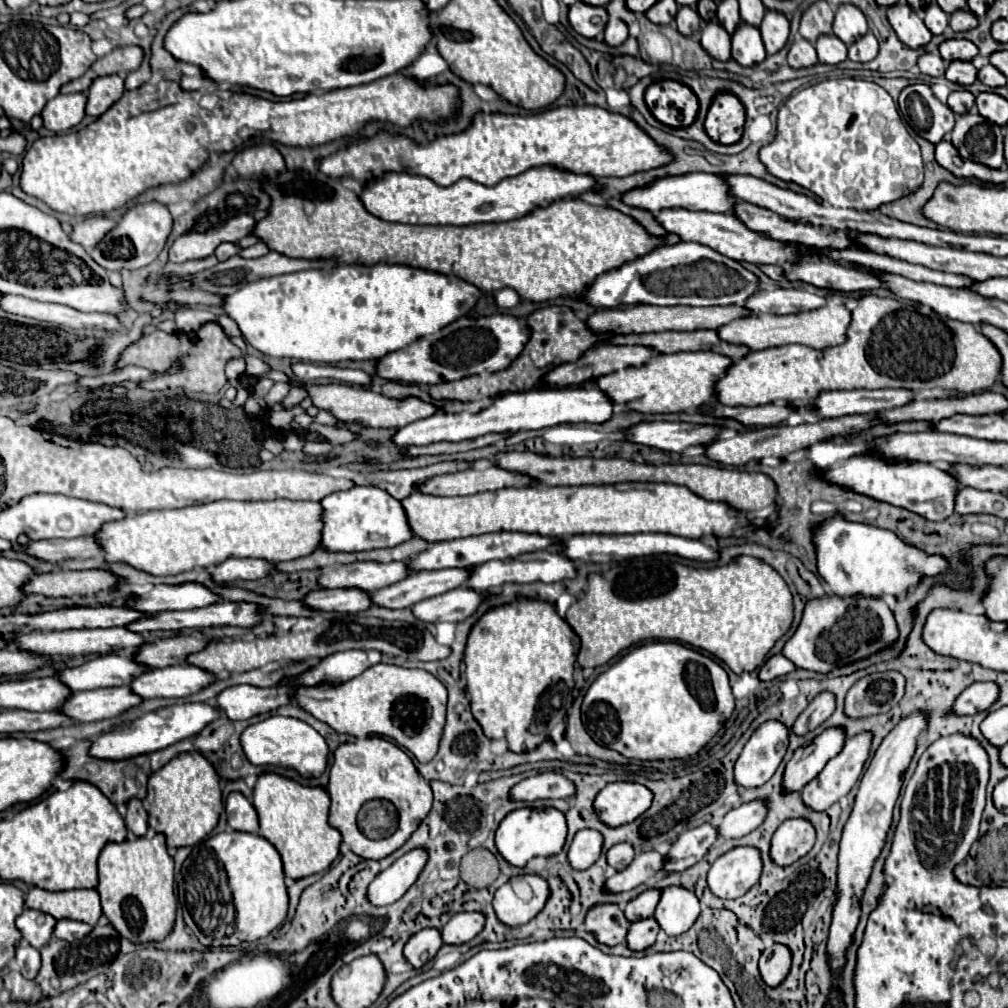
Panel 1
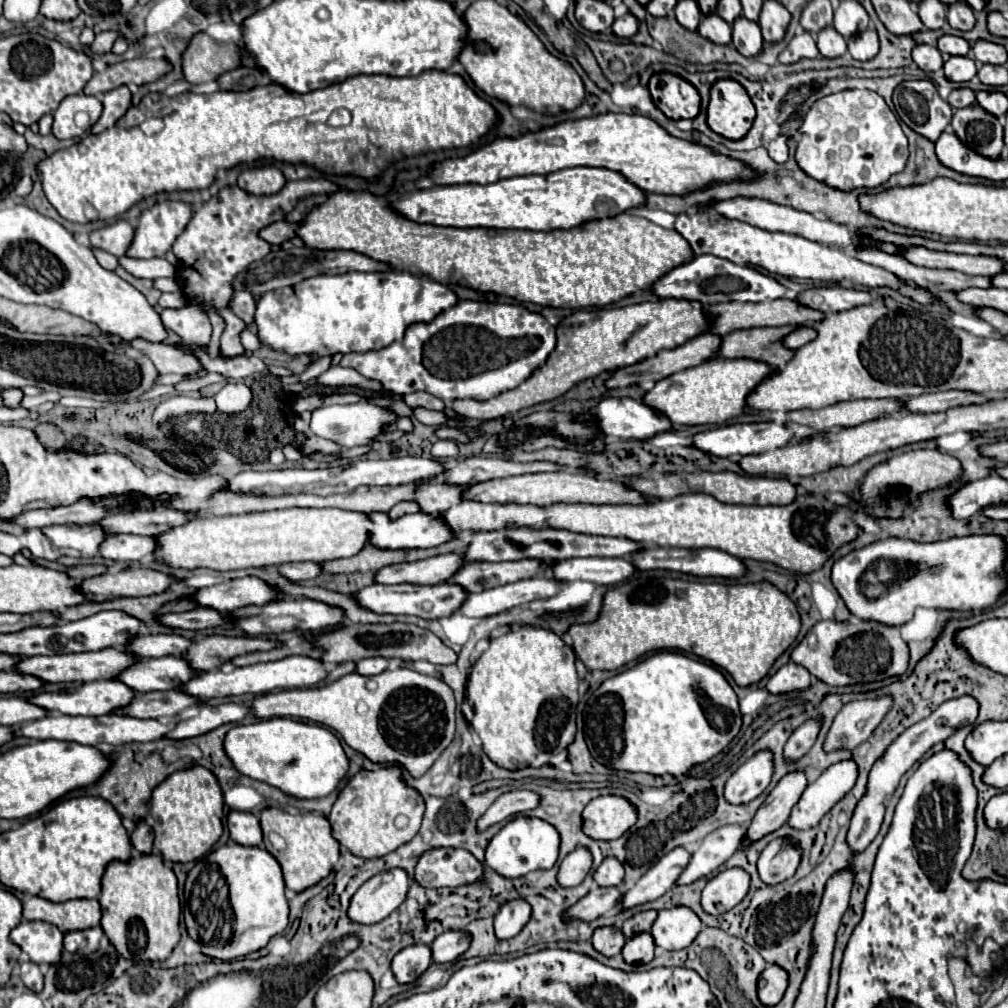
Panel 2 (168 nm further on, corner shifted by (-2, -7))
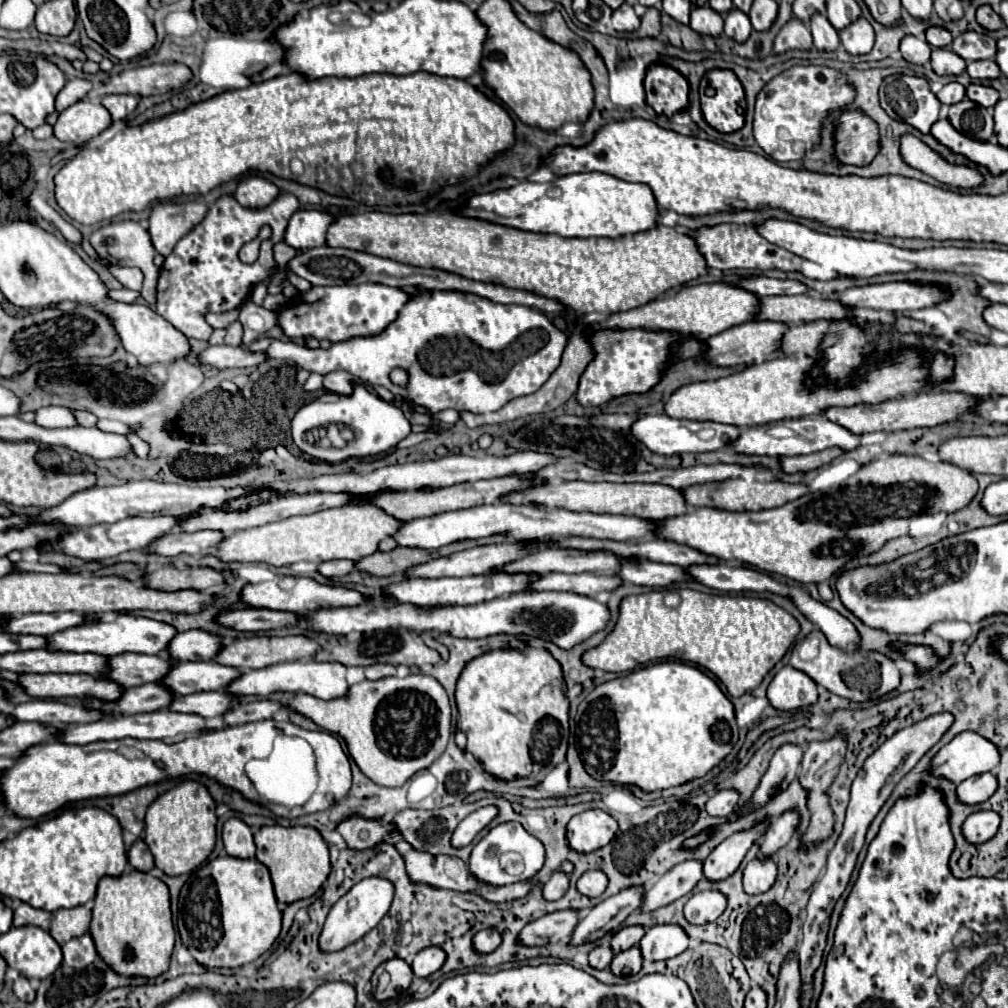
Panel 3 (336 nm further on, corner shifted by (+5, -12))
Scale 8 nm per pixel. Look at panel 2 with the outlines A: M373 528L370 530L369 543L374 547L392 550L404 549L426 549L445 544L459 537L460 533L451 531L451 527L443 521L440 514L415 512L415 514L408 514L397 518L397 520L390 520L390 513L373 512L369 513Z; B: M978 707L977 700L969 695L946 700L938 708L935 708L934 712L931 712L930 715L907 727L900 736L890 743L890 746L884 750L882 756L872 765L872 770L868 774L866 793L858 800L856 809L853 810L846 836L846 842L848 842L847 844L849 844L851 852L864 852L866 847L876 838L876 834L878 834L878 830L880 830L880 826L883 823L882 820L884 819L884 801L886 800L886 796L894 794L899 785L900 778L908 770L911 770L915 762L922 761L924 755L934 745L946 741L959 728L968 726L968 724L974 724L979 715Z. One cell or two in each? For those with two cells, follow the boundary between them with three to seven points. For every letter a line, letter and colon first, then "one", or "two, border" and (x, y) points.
A: one
B: one

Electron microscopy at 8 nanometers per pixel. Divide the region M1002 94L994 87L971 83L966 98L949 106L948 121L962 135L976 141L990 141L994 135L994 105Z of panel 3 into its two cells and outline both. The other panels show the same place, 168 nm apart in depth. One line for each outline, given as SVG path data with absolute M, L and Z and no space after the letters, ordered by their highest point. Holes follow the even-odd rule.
M971 83L966 89L966 98L969 98L970 101L974 101L976 105L994 108L994 105L1001 100L1002 94L994 87L986 87L985 85Z
M969 98L949 106L948 121L962 135L976 141L990 141L994 135L994 108L976 105Z

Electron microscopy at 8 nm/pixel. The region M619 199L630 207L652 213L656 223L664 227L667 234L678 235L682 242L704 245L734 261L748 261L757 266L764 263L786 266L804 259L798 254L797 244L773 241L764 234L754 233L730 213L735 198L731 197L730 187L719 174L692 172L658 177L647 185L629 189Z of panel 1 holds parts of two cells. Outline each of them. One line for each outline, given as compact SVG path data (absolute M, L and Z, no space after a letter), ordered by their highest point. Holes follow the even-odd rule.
M704 172L683 173L679 176L658 177L647 185L629 189L619 196L622 203L644 209L656 215L661 209L681 208L701 212L726 213L732 212L735 198L731 197L730 187L719 174Z
M681 208L661 209L654 215L656 223L666 229L667 234L678 235L682 242L691 242L704 245L709 249L725 255L734 261L748 261L754 265L761 264L778 264L789 265L793 261L801 261L804 258L798 254L797 244L789 244L789 242L773 241L772 238L764 237L764 234L754 233L748 230L739 218L734 217L729 212L713 213L693 211Z

